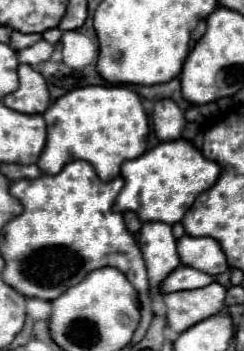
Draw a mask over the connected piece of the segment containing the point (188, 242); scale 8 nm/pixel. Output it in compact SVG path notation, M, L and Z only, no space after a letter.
M180 237L178 239L178 257L186 267L194 267L208 275L220 275L228 269L226 255L220 249L216 239L210 237Z

